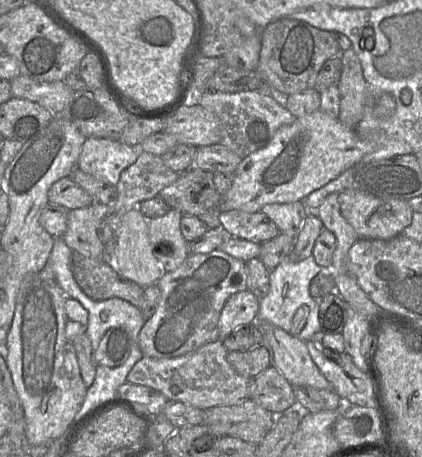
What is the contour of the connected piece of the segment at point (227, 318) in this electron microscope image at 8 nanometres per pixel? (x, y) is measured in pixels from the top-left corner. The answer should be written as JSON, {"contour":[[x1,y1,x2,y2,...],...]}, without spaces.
{"contour":[[248,289,231,295,220,314,220,339,223,340,240,326,255,322,259,308,260,299]]}

